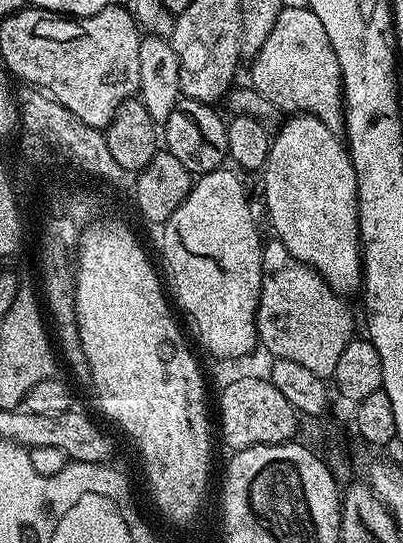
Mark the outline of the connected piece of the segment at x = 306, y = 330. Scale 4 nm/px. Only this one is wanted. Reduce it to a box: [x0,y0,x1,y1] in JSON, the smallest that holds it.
[256,239,356,379]

